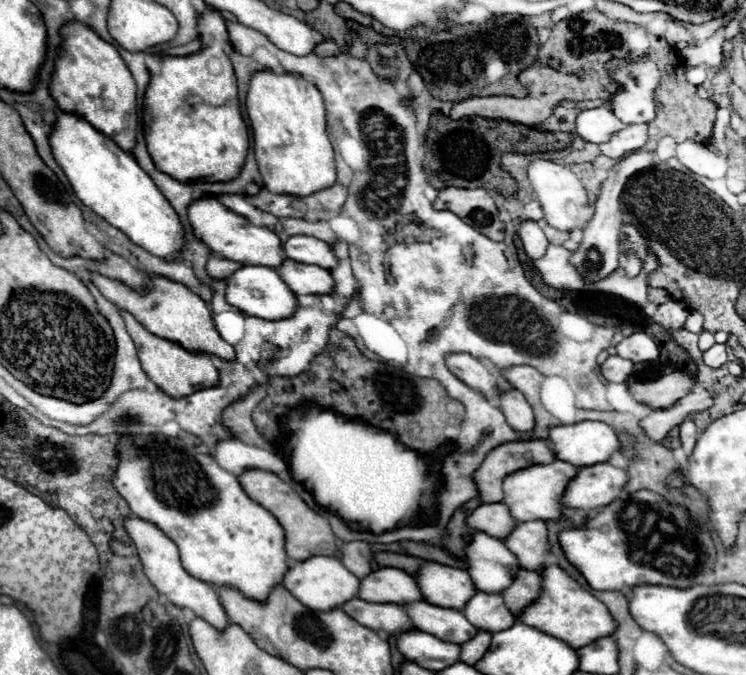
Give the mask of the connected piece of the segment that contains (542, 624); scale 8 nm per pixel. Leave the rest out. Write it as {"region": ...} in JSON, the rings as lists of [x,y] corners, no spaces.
{"region":[[[547,566],[543,568],[541,576],[543,576],[541,596],[519,616],[523,624],[533,626],[549,636],[555,636],[577,650],[615,632],[617,622],[611,616],[609,608],[601,600],[597,600],[589,590],[585,590],[575,578],[571,578],[561,566]]]}

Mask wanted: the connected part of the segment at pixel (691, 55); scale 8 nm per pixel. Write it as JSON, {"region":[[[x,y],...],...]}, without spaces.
{"region":[[[719,28],[716,33],[708,38],[704,44],[685,47],[679,52],[686,66],[699,66],[706,64],[718,71],[723,65],[722,48],[725,42],[725,28]]]}

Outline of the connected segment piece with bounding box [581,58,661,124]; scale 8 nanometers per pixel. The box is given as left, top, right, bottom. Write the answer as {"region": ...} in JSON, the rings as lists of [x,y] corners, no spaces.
{"region":[[[611,58],[607,64],[607,74],[613,82],[619,84],[619,90],[611,92],[605,100],[593,100],[581,104],[581,108],[595,108],[595,106],[609,106],[613,108],[615,116],[619,116],[627,124],[639,124],[639,122],[651,122],[655,118],[655,88],[659,86],[659,68],[649,58],[637,58],[637,60],[625,60],[625,58]]]}

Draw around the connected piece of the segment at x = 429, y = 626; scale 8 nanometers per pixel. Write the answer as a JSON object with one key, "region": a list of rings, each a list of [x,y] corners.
{"region":[[[415,602],[407,606],[407,614],[417,630],[437,636],[439,640],[465,644],[471,640],[479,630],[463,616],[461,610],[453,608],[439,608],[429,602]]]}

